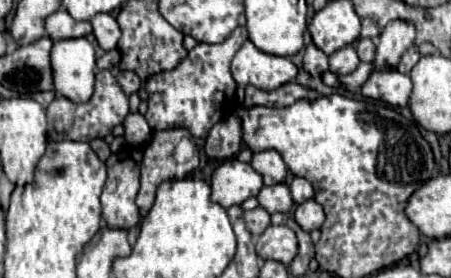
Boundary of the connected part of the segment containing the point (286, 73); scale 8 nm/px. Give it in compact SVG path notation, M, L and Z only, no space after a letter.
M247 40L231 62L231 74L237 84L253 84L259 90L275 90L295 80L297 66L283 56L271 56L257 50L253 42Z

